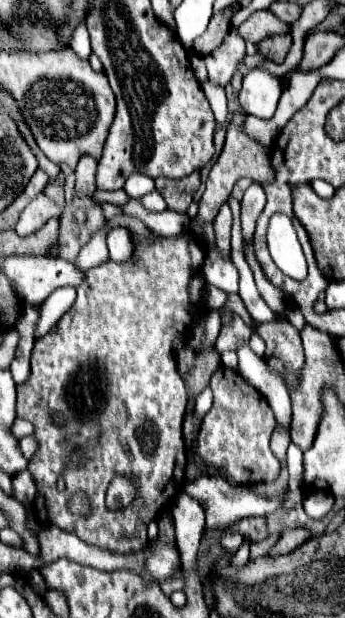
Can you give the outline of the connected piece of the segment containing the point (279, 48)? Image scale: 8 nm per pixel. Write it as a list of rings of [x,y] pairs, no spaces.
[[[275,35],[275,37],[267,37],[265,41],[259,43],[259,49],[263,55],[267,55],[271,61],[283,63],[287,51],[291,49],[291,35]]]

